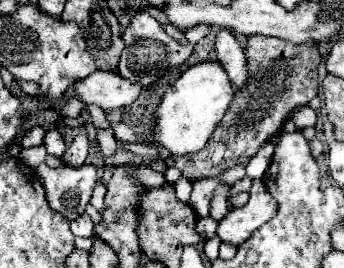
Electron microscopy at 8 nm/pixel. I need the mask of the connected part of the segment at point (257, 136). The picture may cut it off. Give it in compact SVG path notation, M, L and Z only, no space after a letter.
M252 35L248 37L246 59L252 81L248 81L244 91L236 93L228 113L218 123L206 147L192 155L166 159L166 163L178 167L184 179L188 181L216 177L238 163L246 165L250 161L250 155L254 155L266 141L270 141L282 129L284 121L292 115L294 109L308 105L308 101L318 95L318 67L322 63L322 57L318 53L316 43L296 45L264 35Z

